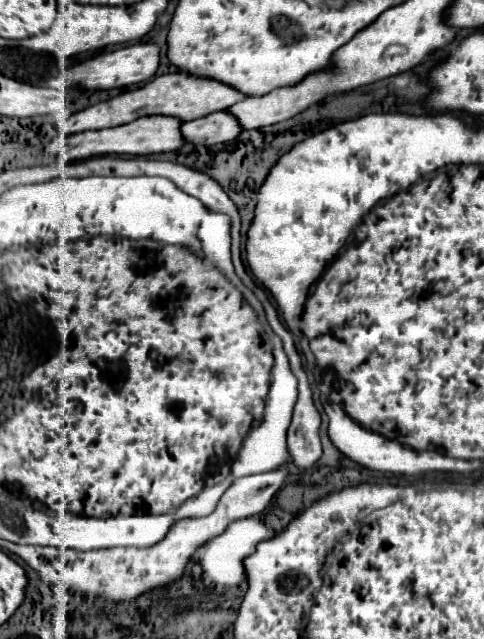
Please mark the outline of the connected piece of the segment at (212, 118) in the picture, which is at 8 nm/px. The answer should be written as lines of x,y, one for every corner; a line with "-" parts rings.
216,111
212,115
182,123
180,133
186,143
194,145
216,145
236,139
236,135
242,131
240,123
228,115
228,111

